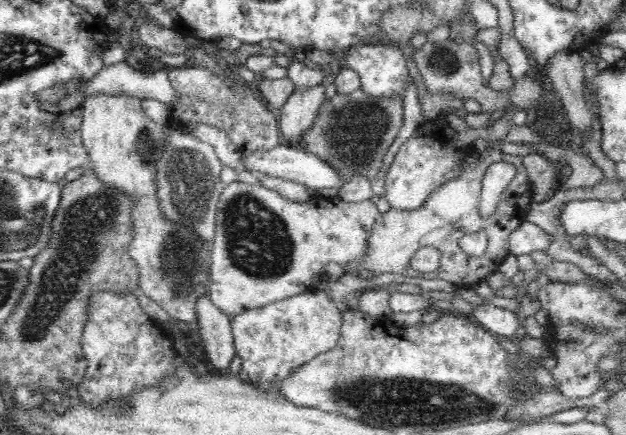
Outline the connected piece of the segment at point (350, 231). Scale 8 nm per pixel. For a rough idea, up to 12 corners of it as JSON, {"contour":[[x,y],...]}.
{"contour":[[233,181],[210,298],[225,314],[356,275],[376,199],[291,202]]}

